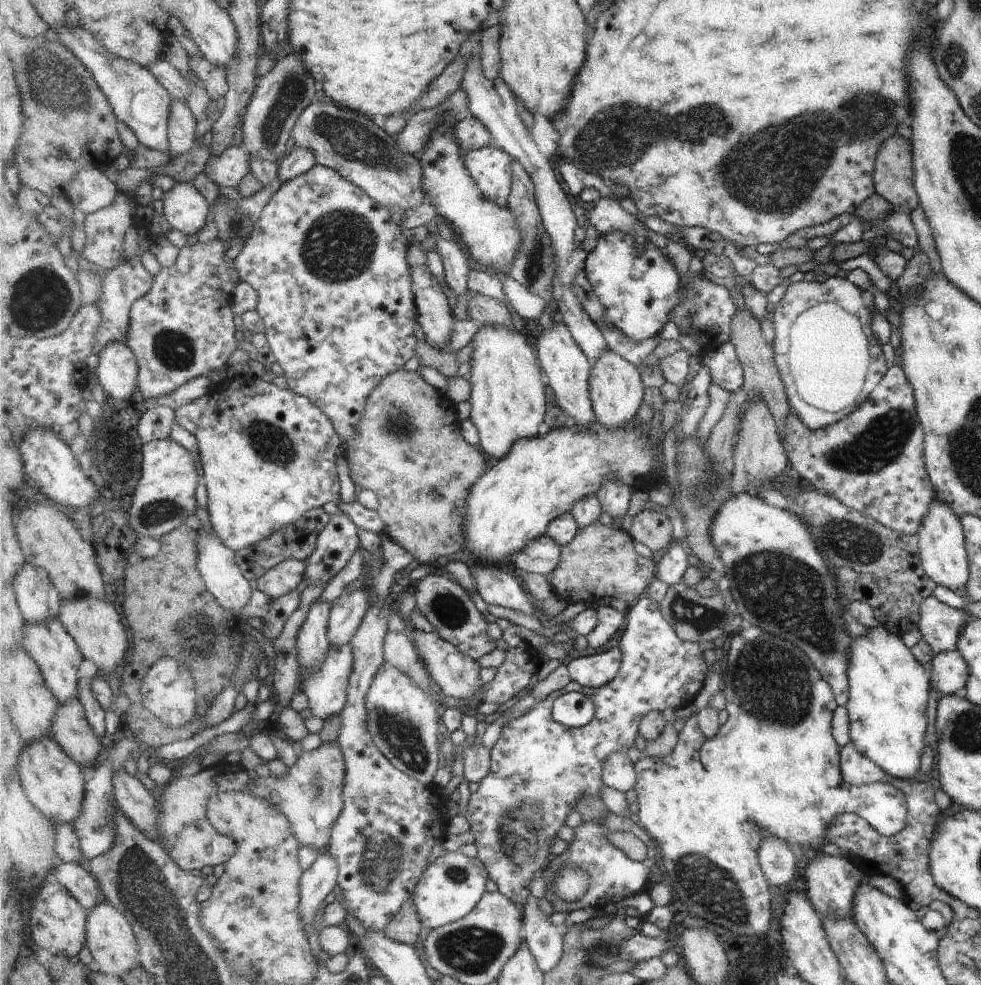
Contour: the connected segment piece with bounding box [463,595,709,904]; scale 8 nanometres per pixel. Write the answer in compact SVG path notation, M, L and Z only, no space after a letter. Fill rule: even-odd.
M645 595L629 607L627 623L620 638L619 648L623 653L621 670L618 675L602 687L584 687L571 681L563 690L558 690L547 700L538 702L525 716L505 724L500 737L491 749L490 773L479 783L478 790L471 794L464 817L471 825L475 846L488 875L509 900L526 904L531 897L529 884L541 876L551 856L551 846L559 838L559 828L565 826L567 816L579 802L592 796L599 797L606 785L602 777L602 764L614 752L627 752L635 746L640 724L645 715L665 708L683 708L701 694L709 666L705 662L703 650L697 643L684 641L663 616L661 604ZM577 691L583 693L596 706L593 720L581 727L570 727L553 716L556 700L564 694Z

